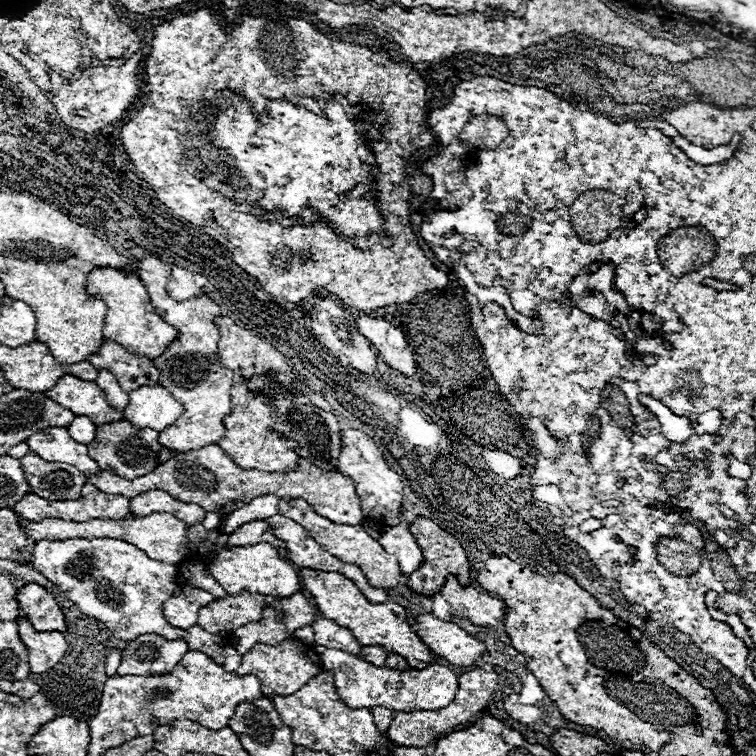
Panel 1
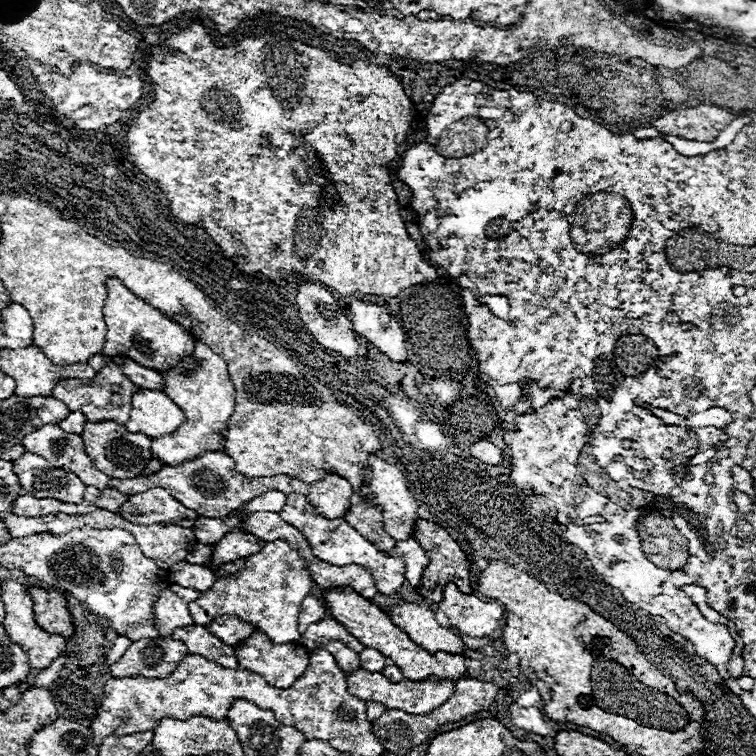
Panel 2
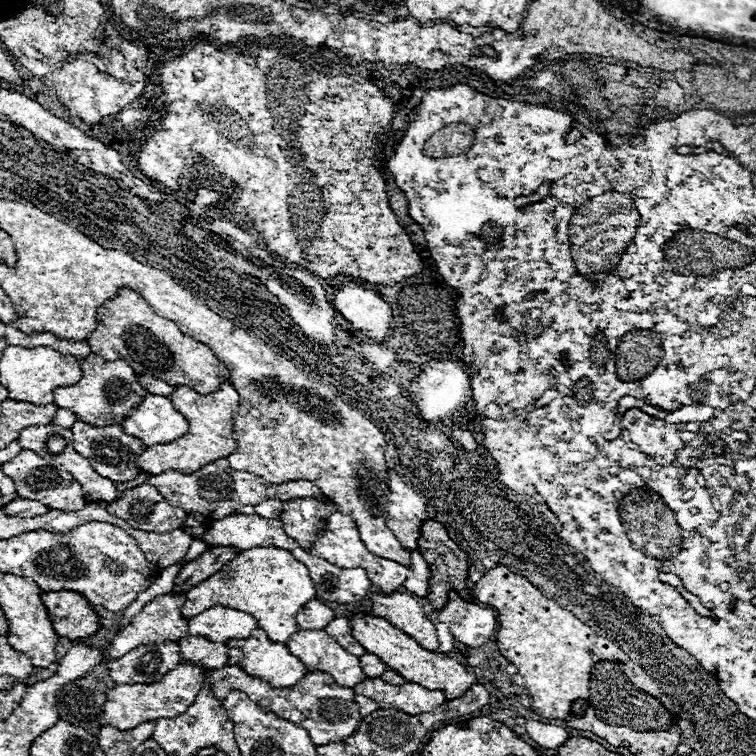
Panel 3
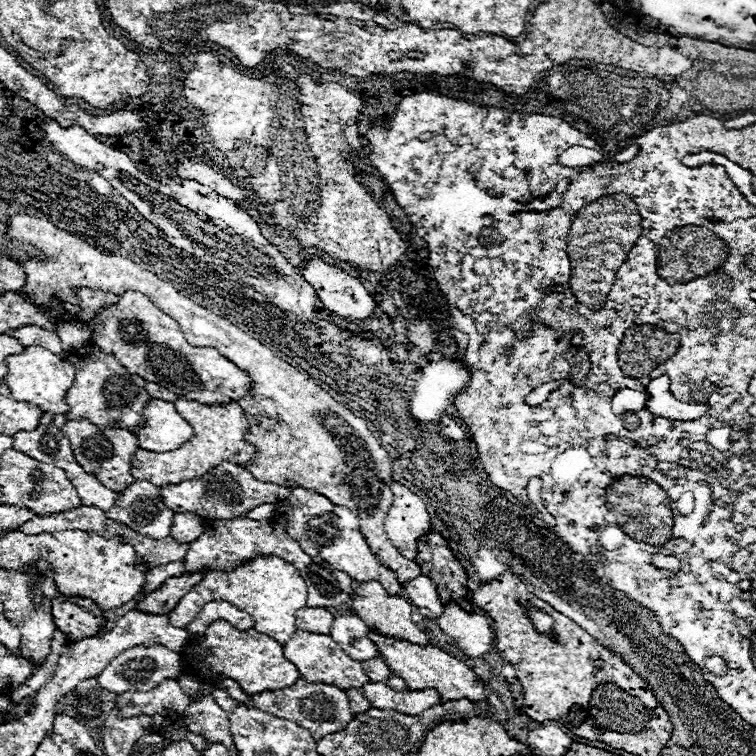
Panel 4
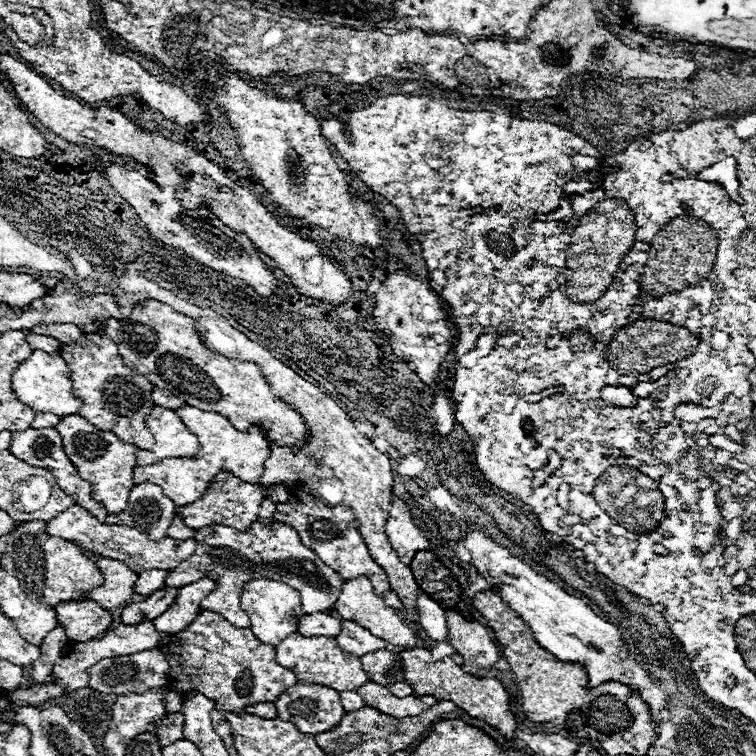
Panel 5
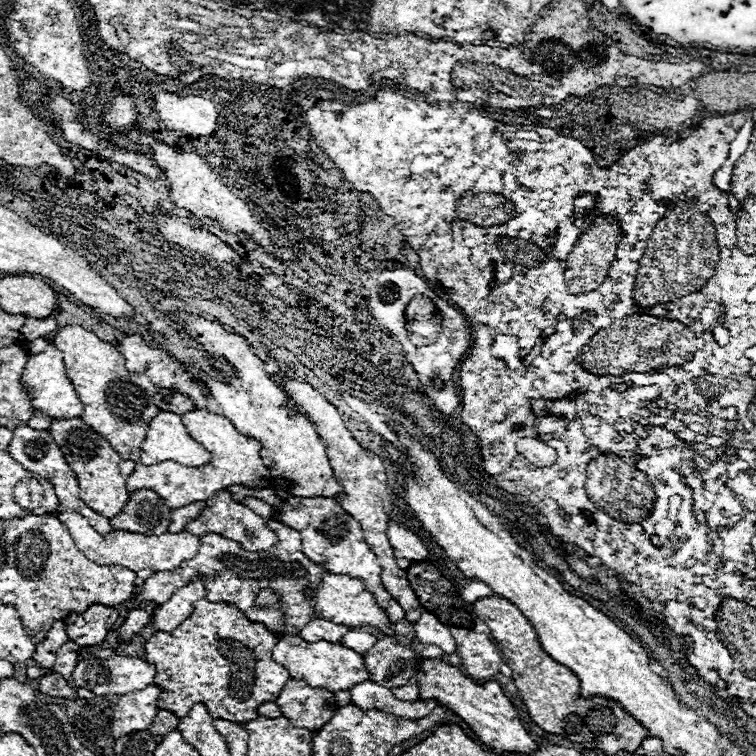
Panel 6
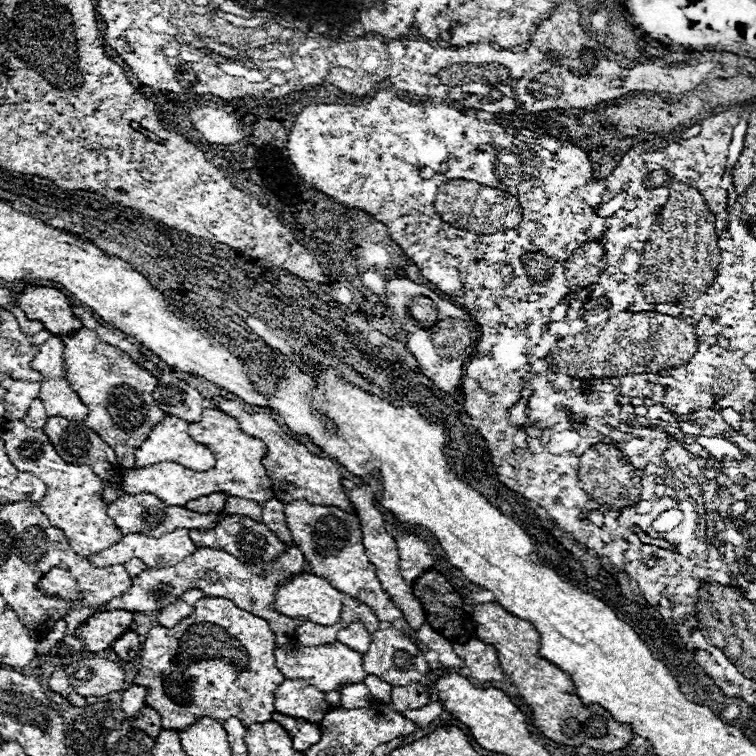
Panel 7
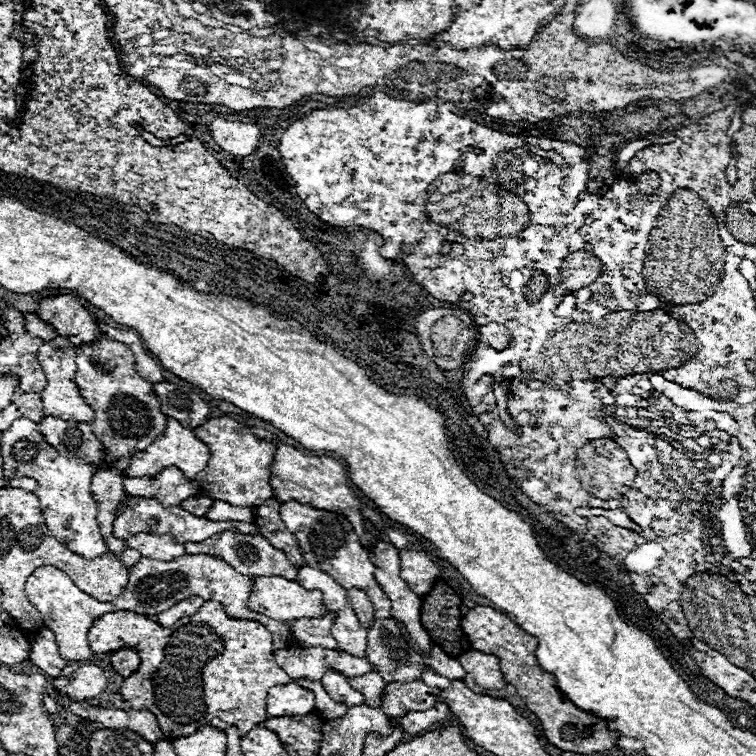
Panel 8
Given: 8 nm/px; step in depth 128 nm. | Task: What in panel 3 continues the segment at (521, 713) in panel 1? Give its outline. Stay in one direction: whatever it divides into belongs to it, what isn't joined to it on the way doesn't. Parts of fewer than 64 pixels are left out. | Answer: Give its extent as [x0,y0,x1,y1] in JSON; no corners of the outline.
[526,720,570,750]

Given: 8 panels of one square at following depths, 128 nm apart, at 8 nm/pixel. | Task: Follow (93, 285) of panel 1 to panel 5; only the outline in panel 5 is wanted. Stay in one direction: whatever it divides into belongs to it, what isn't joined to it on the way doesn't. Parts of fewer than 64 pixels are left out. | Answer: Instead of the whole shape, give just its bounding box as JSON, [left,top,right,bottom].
[98,298,306,446]

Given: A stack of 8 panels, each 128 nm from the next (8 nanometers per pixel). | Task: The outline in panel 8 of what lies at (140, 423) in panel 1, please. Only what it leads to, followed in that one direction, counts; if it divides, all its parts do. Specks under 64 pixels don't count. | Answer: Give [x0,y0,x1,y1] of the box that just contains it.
[124,418,210,478]

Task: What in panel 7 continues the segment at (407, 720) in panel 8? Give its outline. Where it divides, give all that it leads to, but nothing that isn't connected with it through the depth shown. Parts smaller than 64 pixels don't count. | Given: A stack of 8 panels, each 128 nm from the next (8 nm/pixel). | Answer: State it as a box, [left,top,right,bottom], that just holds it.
[402,702,442,728]

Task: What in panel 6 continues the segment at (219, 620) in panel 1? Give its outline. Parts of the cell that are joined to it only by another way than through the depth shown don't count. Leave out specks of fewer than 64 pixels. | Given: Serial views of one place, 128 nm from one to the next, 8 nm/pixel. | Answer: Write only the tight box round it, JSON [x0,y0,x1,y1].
[152,582,280,632]

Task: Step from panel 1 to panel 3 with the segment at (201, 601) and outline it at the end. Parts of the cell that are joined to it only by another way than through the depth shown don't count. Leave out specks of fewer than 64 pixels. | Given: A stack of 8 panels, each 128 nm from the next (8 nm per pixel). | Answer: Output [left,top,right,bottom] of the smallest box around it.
[108,592,188,660]

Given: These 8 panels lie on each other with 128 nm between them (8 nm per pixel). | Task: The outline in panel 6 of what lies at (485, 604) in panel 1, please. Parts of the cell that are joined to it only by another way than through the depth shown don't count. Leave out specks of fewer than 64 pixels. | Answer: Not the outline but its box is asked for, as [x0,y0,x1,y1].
[450,626,504,680]

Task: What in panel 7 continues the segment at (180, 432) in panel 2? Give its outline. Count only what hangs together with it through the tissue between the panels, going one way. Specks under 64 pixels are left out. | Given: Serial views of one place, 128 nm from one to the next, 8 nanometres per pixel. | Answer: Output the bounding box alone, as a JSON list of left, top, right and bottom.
[122,408,274,506]

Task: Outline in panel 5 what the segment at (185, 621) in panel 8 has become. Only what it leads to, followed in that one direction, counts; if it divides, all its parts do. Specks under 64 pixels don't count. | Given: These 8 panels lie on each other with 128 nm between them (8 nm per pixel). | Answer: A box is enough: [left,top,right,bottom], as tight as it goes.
[56,600,298,714]

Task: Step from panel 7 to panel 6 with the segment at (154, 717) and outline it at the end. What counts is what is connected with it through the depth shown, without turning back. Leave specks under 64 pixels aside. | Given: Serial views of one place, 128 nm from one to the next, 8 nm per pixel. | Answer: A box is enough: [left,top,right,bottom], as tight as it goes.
[150,710,180,738]

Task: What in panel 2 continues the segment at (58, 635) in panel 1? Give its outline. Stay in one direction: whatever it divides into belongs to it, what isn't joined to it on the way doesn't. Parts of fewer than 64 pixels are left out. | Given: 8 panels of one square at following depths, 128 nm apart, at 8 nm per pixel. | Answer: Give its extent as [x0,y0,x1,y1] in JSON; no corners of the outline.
[2,582,66,670]

